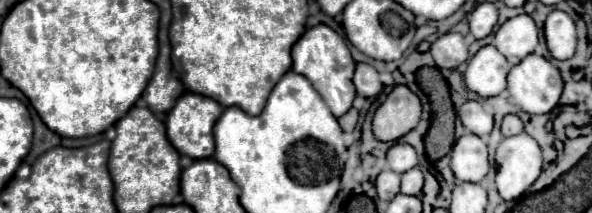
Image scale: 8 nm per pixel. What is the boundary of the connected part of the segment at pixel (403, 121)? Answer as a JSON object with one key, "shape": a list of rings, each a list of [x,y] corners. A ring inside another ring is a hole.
{"shape":[[[396,85],[386,101],[376,109],[372,131],[378,141],[396,141],[412,131],[420,121],[420,99],[406,87]]]}

